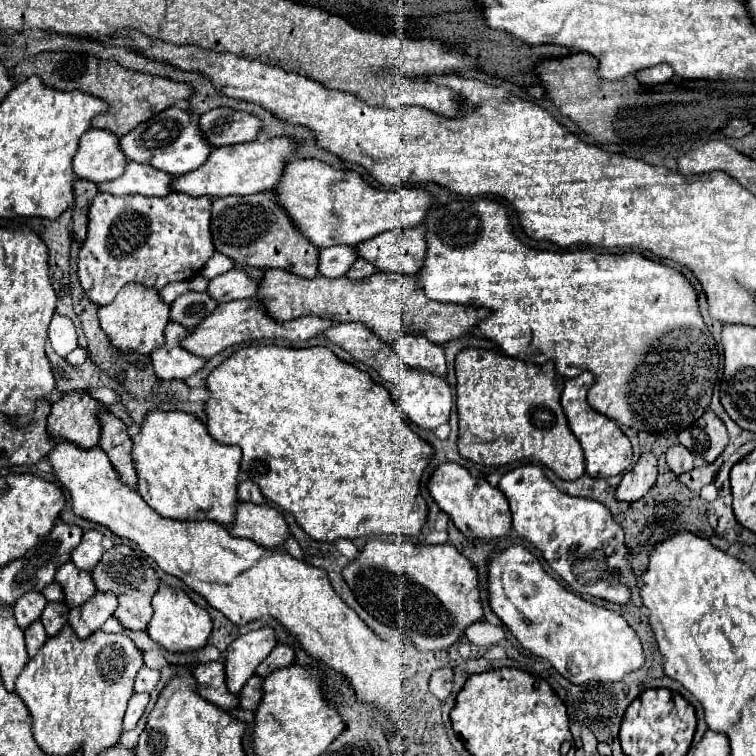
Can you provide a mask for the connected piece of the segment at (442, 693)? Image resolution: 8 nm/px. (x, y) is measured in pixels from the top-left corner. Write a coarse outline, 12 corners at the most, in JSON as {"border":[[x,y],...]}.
{"border":[[439,668],[429,690],[445,702],[453,690],[453,670]]}

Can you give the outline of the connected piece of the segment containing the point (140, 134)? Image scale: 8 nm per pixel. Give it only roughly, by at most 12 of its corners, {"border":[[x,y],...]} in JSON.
{"border":[[167,108],[119,142],[171,176],[213,152],[191,110]]}

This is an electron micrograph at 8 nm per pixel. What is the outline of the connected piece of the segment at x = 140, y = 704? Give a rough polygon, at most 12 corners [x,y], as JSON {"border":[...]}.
{"border":[[147,694],[131,696],[123,730],[133,730],[147,702]]}

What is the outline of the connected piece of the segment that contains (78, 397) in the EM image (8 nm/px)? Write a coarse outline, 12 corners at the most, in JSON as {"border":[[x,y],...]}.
{"border":[[87,390],[51,406],[49,430],[81,448],[97,446],[99,412]]}

